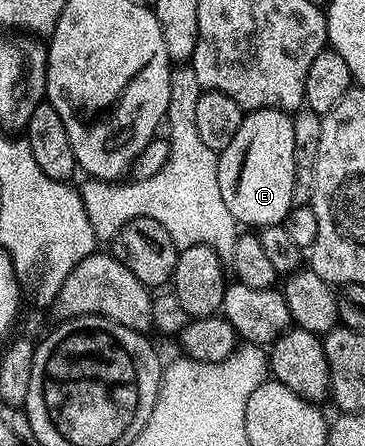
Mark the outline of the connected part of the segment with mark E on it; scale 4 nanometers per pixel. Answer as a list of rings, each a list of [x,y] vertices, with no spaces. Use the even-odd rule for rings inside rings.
[[[251,110],[240,124],[240,132],[232,139],[232,144],[218,154],[218,179],[220,196],[234,219],[246,228],[263,226],[281,226],[294,206],[294,137],[292,128],[294,119],[284,110]]]

